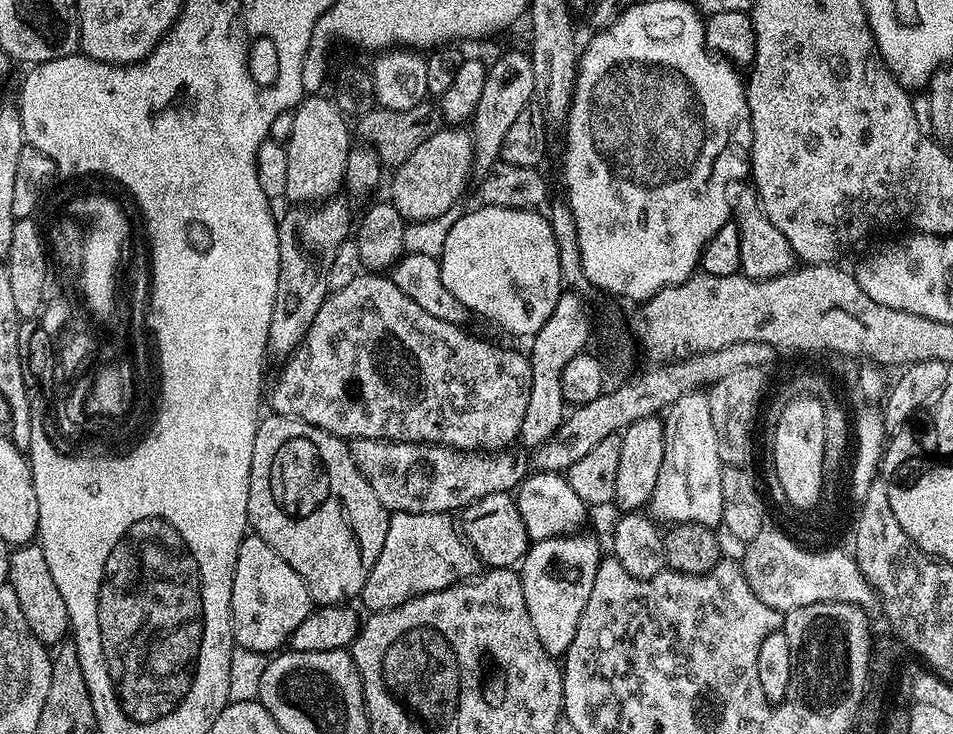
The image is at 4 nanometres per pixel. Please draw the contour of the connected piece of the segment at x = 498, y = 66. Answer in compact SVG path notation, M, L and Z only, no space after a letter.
M527 51L504 52L496 61L488 64L486 87L482 89L482 98L478 98L476 113L470 122L474 168L477 173L489 172L492 165L500 160L502 138L506 138L506 133L510 131L510 125L518 119L518 114L522 114L522 110L526 110L526 106L533 103L535 94L534 66Z

